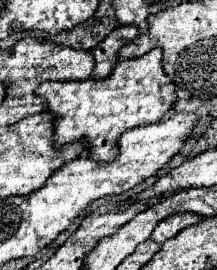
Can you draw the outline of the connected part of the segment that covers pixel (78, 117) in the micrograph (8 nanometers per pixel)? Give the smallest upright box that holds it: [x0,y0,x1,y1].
[37,48,175,162]

